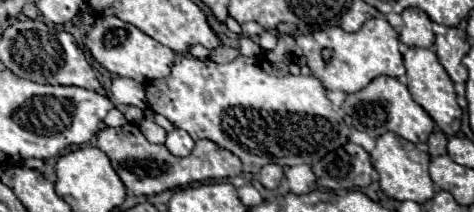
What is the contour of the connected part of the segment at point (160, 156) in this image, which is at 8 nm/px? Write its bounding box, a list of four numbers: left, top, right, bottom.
[96,124,238,196]

